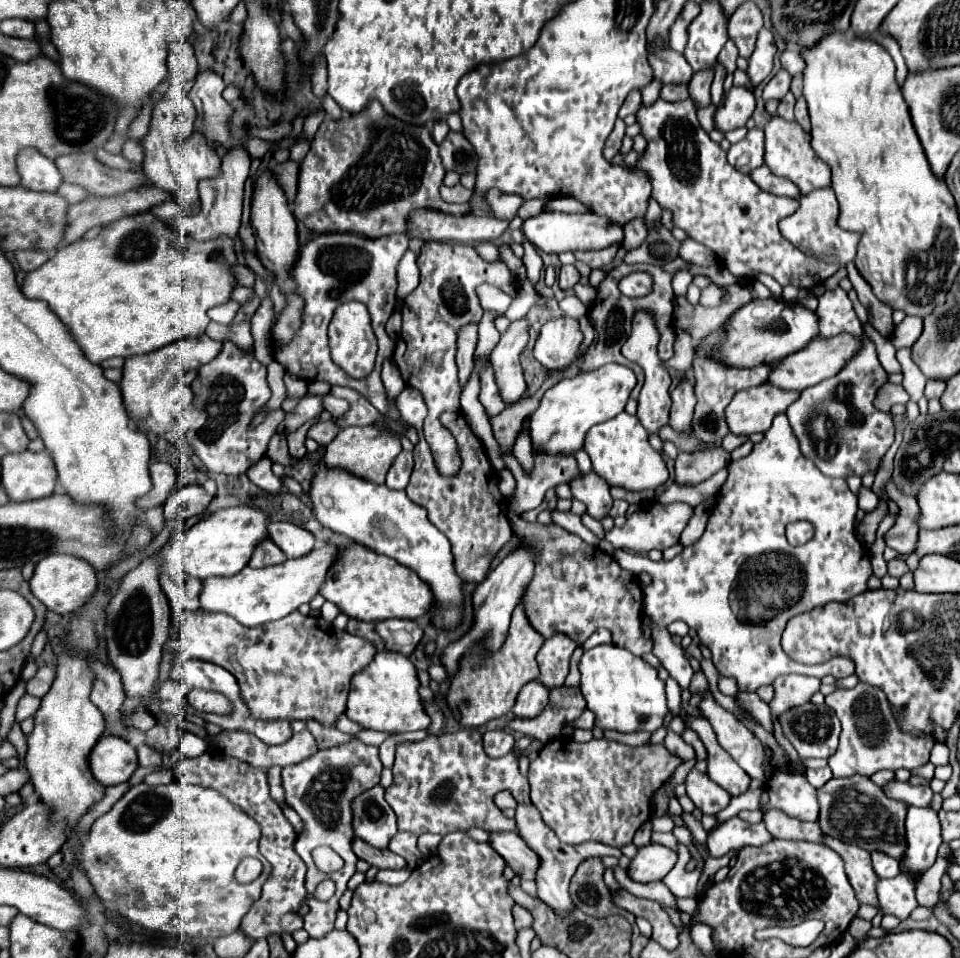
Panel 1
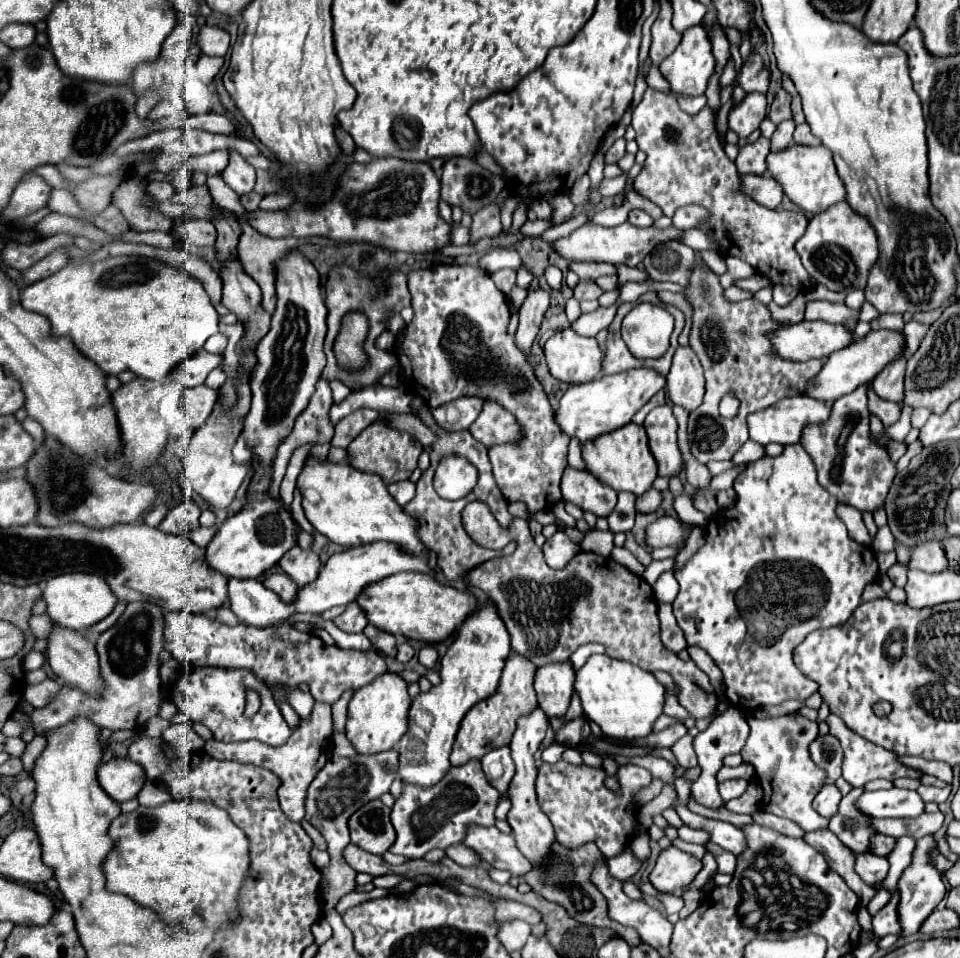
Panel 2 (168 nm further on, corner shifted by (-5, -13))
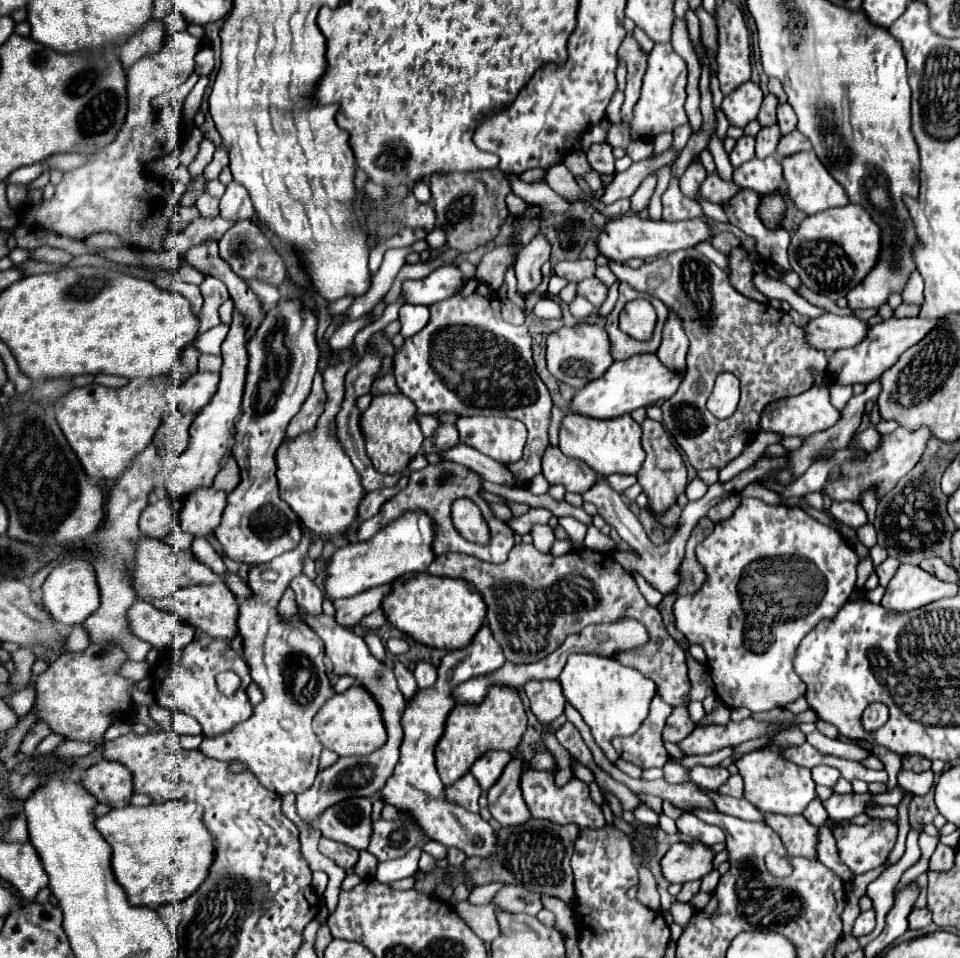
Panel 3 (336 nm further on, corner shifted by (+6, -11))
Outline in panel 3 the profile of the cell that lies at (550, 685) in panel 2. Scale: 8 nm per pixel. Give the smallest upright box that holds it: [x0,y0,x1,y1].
[525,680,565,724]

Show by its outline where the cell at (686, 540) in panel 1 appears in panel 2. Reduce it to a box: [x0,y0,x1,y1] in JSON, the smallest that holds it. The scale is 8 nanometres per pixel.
[642,558,676,586]

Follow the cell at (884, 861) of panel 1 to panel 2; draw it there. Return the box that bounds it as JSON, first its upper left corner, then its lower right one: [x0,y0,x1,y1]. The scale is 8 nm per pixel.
[856,854,888,886]

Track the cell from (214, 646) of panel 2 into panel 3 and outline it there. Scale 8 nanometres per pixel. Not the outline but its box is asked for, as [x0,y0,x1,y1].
[127,600,195,650]

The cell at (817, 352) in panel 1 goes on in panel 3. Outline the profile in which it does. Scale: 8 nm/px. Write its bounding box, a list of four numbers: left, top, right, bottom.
[829,318,943,384]

